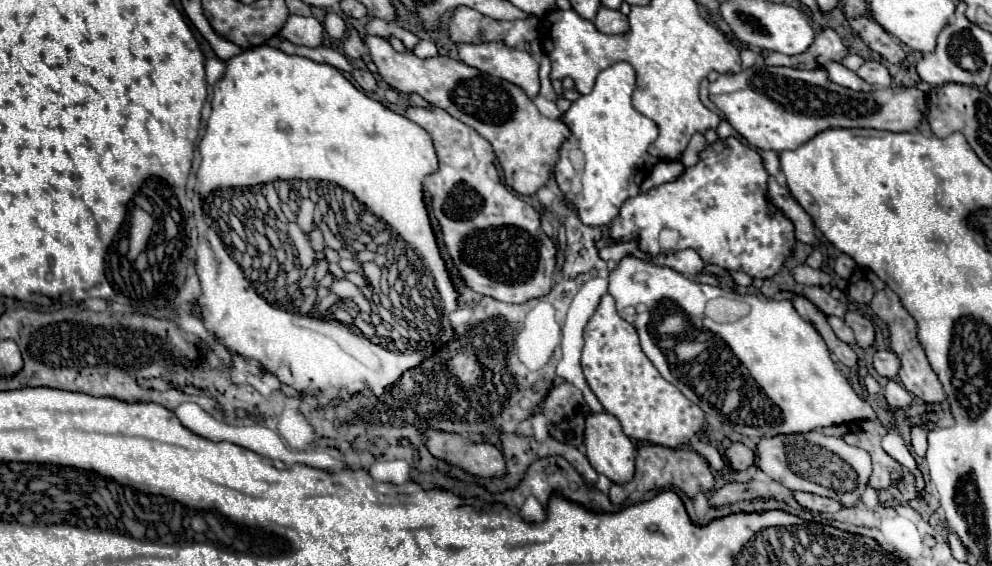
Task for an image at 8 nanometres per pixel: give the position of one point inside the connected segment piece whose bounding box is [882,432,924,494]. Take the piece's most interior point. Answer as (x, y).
(897, 449)

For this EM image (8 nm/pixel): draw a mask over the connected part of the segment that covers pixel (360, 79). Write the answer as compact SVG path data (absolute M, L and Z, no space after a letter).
M352 70L352 76L354 76L354 80L360 84L360 88L362 90L366 90L366 92L376 92L376 88L378 88L378 84L376 84L376 80L374 80L374 76L368 72L368 70Z

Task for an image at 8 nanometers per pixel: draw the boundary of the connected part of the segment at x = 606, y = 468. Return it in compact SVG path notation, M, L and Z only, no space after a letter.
M606 410L588 414L586 428L584 428L584 446L586 446L588 460L600 474L606 474L612 482L618 482L618 484L632 480L636 448L630 442L630 438L624 434L620 420L614 414L608 414Z

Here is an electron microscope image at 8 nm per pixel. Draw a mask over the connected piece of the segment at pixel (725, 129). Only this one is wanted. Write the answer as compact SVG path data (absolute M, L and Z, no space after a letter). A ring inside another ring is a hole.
M722 120L722 122L720 122L720 126L716 128L716 132L718 132L718 138L720 138L722 142L724 142L726 138L730 138L730 136L738 138L740 142L746 142L746 140L744 140L744 138L742 138L742 136L740 136L740 134L738 134L738 132L736 132L736 130L726 122L726 120Z

